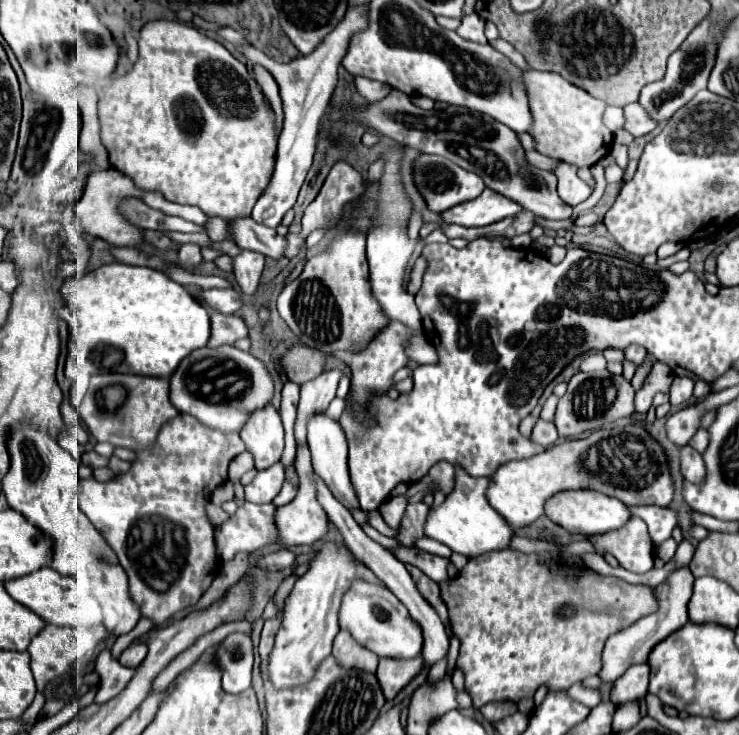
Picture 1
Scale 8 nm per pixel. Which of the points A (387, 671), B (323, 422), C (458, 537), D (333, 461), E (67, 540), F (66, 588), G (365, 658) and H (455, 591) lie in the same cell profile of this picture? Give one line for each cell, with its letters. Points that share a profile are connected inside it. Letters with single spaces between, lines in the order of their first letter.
A
B D
C
E
F
G
H

